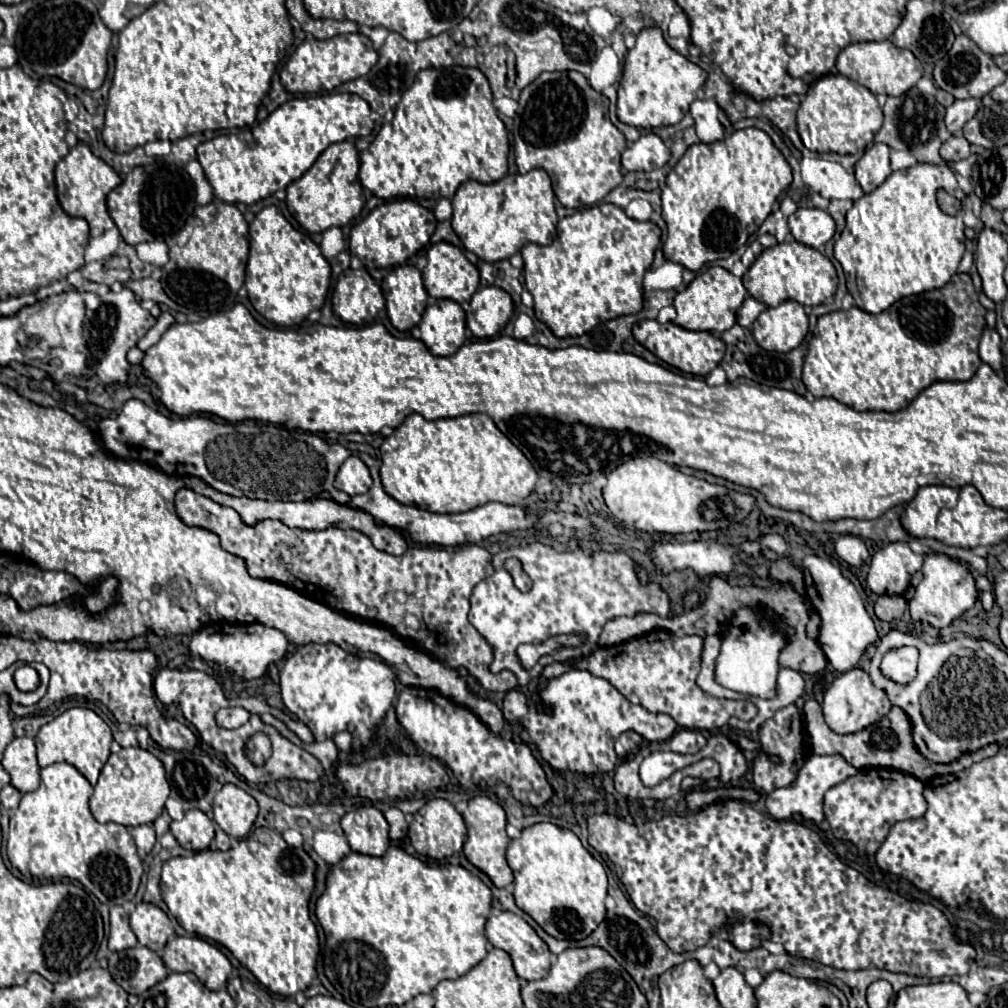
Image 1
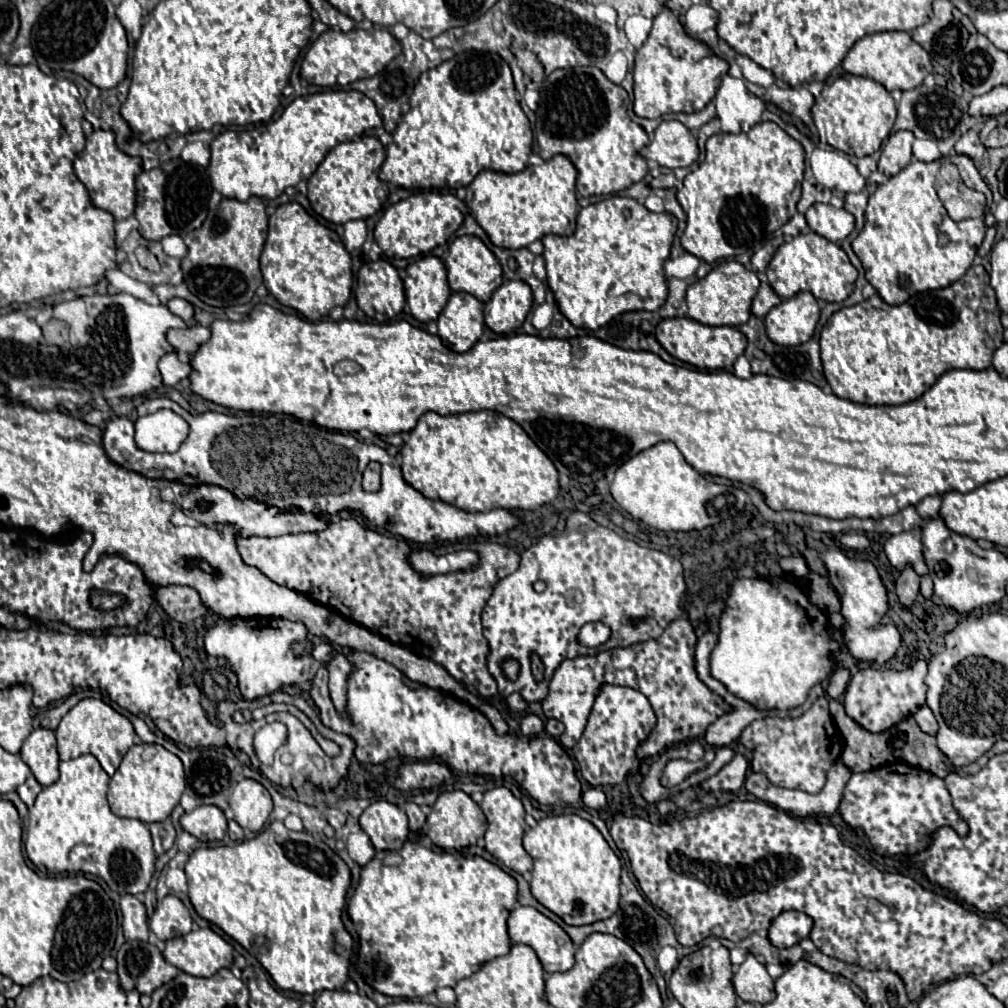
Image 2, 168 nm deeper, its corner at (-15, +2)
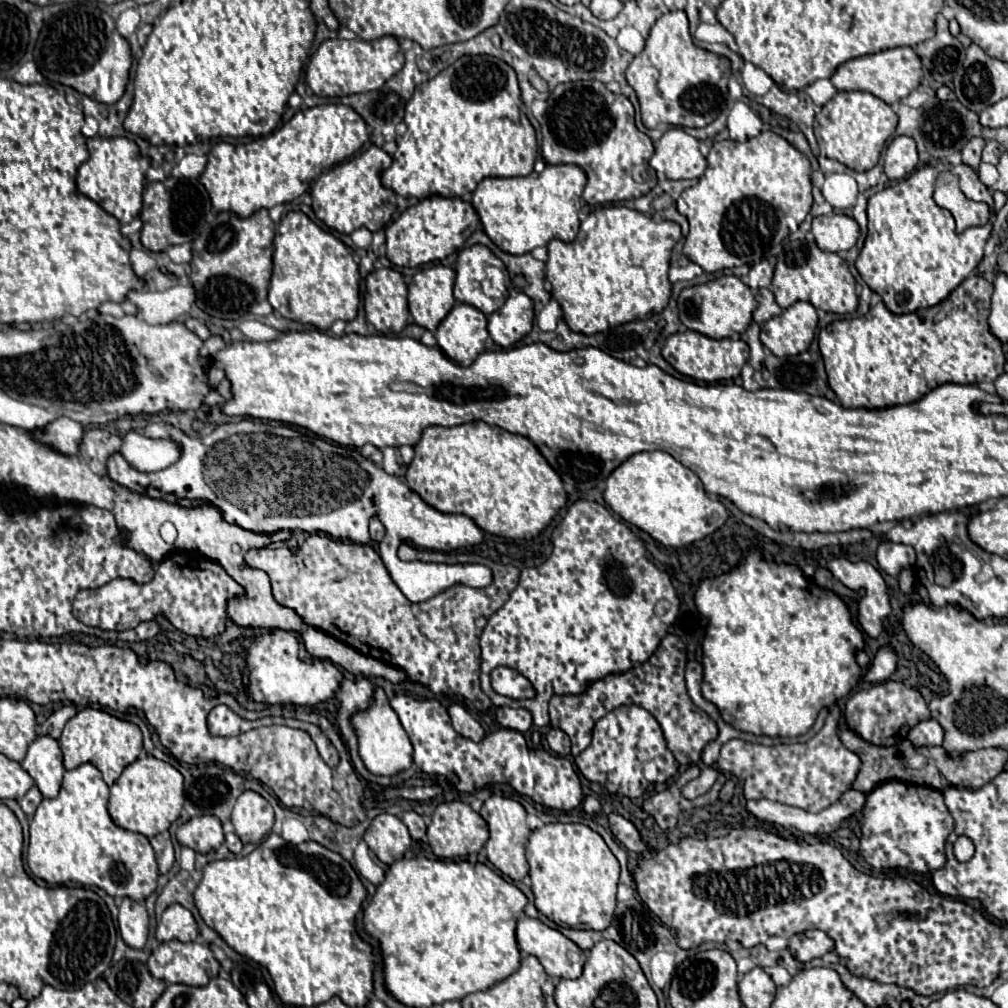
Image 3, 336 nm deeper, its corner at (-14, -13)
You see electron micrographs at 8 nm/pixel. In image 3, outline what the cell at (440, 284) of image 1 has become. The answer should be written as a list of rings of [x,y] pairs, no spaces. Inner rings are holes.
[[[472,245],[458,253],[456,261],[456,283],[454,283],[454,297],[460,303],[470,303],[478,307],[484,315],[498,311],[504,305],[504,299],[490,299],[484,295],[480,283],[486,277],[486,267],[494,265],[504,269],[504,263],[486,247],[486,245]]]

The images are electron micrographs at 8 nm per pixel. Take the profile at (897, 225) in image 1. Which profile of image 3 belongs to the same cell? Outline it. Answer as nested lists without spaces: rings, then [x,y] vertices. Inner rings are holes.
[[[940,163],[936,167],[924,165],[916,171],[912,171],[906,179],[878,191],[876,195],[872,195],[868,199],[868,237],[866,237],[866,243],[864,243],[864,247],[856,259],[856,269],[862,275],[862,279],[866,281],[866,285],[872,291],[882,295],[882,301],[886,303],[886,307],[898,315],[900,313],[912,313],[912,311],[922,309],[922,307],[934,307],[942,299],[946,299],[946,295],[954,287],[958,287],[958,283],[962,283],[962,279],[966,279],[976,269],[976,265],[980,263],[980,259],[984,255],[988,235],[992,231],[992,223],[986,223],[986,225],[970,227],[964,233],[956,233],[954,217],[950,215],[950,211],[938,207],[936,201],[932,199],[934,181],[942,169],[950,169],[950,171],[960,175],[960,189],[968,199],[974,199],[974,201],[992,199],[992,193],[978,179],[978,173],[964,163],[960,163],[956,167],[952,167],[948,163],[946,165]]]

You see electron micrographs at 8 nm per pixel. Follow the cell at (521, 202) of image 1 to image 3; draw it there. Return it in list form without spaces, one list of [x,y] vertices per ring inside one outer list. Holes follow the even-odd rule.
[[[546,165],[542,173],[526,177],[488,177],[478,183],[472,205],[476,207],[484,231],[506,253],[522,255],[552,239],[574,241],[580,219],[580,197],[586,187],[586,173],[578,165]]]

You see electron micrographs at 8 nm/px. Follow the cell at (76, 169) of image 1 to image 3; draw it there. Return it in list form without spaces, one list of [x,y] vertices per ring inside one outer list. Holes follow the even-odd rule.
[[[92,137],[88,139],[88,151],[90,159],[78,169],[78,191],[102,205],[120,223],[130,223],[142,209],[144,173],[150,167],[150,159],[140,155],[138,145],[126,137]]]

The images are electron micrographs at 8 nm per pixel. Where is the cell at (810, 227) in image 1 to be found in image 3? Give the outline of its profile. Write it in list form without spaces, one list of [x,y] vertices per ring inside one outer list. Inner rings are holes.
[[[832,213],[832,215],[814,217],[812,233],[822,251],[844,253],[856,245],[860,227],[858,227],[856,219],[850,215]]]

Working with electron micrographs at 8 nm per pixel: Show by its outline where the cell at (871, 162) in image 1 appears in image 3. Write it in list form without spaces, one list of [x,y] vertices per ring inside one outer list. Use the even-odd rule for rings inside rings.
[[[900,135],[888,145],[884,155],[884,171],[888,179],[902,179],[910,175],[918,165],[918,151],[914,139]]]

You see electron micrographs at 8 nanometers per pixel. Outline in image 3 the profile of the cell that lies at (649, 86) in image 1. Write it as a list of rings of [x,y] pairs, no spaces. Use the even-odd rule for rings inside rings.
[[[672,11],[654,23],[646,47],[628,65],[626,79],[638,95],[642,123],[648,129],[658,125],[706,127],[726,107],[730,73],[726,57],[694,45],[686,13]]]

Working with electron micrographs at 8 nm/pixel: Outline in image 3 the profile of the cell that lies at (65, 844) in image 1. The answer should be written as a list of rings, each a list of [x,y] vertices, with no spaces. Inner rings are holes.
[[[82,763],[80,767],[66,771],[58,797],[42,799],[30,823],[28,867],[36,877],[44,879],[50,885],[64,885],[72,881],[80,885],[100,887],[112,897],[130,897],[140,903],[156,889],[158,863],[154,857],[154,849],[144,835],[122,829],[112,821],[106,809],[108,797],[110,797],[110,789],[104,783],[100,771],[92,763]]]

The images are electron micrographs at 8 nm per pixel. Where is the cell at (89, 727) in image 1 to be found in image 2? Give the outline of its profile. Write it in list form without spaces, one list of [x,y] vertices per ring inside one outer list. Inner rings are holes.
[[[85,698],[75,708],[71,708],[71,712],[67,712],[67,716],[63,716],[63,720],[59,722],[55,736],[57,736],[57,752],[61,760],[71,760],[83,754],[91,754],[99,760],[101,768],[109,776],[115,774],[123,756],[135,742],[135,730],[131,722],[123,714],[115,712],[111,706],[95,698]]]

